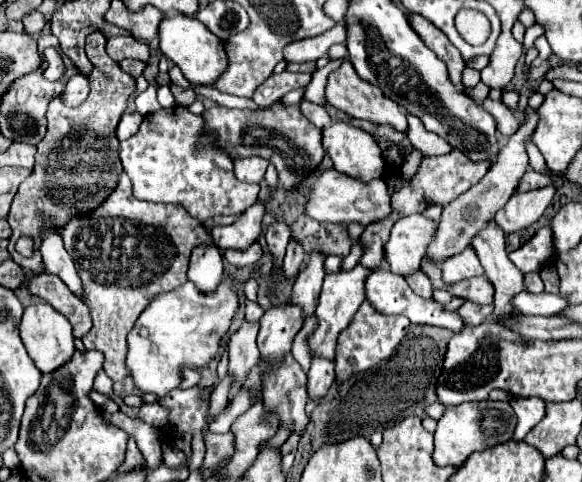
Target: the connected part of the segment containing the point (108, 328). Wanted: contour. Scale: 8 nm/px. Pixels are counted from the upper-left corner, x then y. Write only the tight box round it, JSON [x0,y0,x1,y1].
[61,172,211,382]

